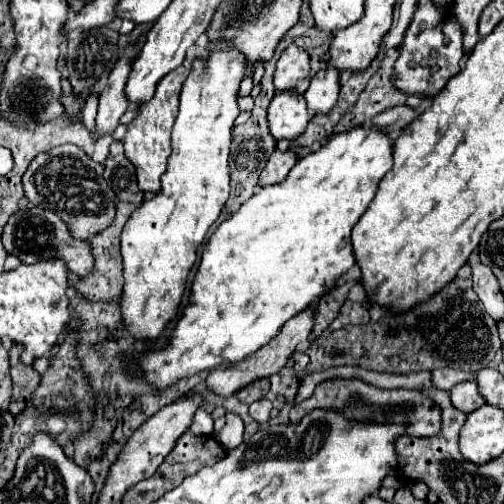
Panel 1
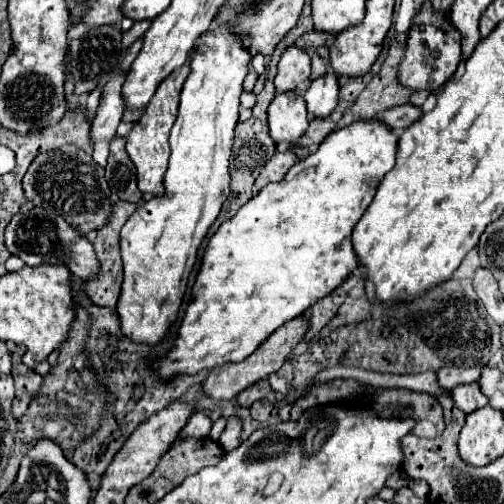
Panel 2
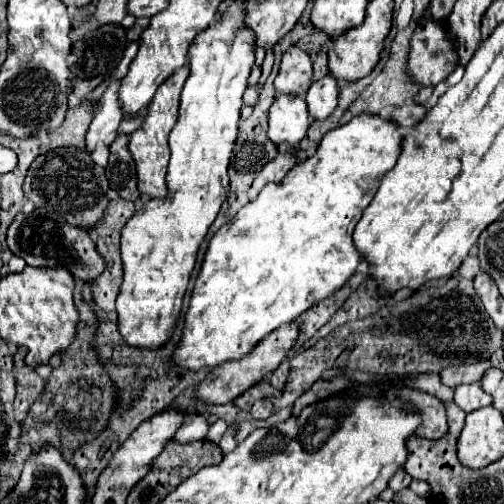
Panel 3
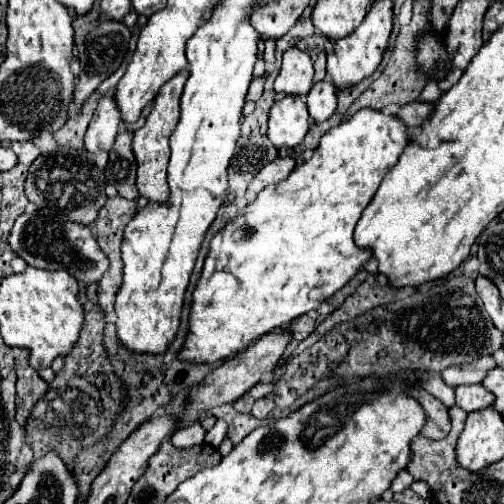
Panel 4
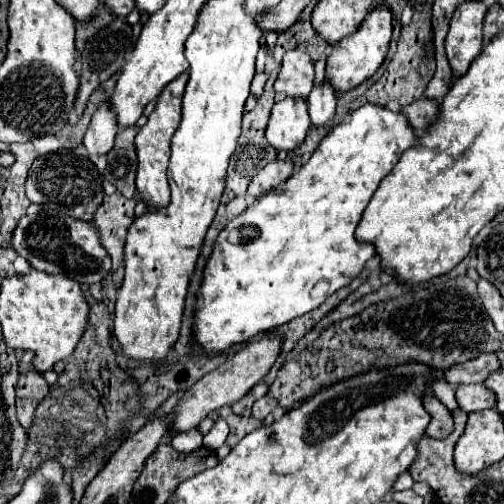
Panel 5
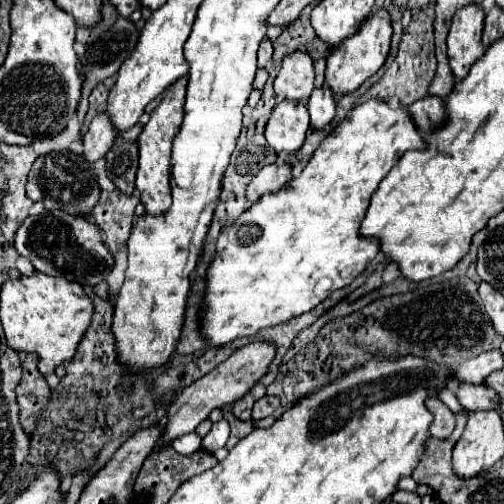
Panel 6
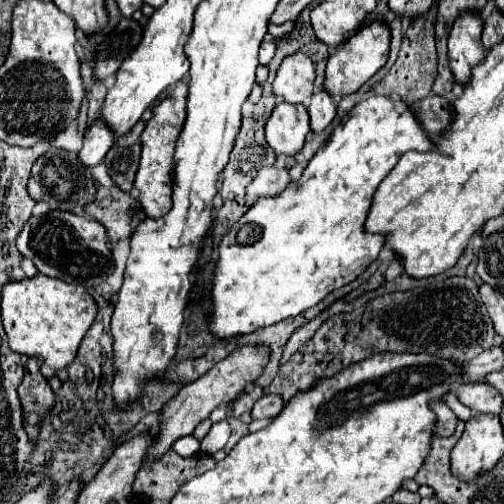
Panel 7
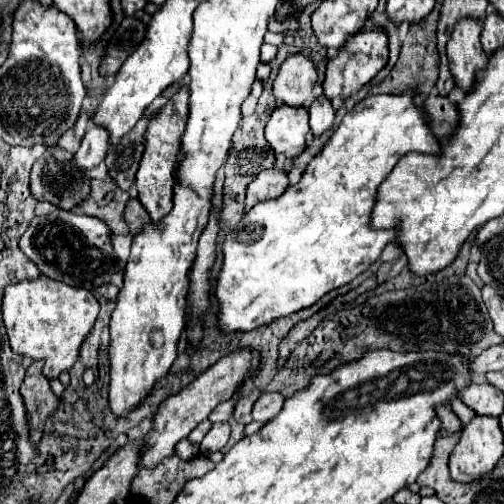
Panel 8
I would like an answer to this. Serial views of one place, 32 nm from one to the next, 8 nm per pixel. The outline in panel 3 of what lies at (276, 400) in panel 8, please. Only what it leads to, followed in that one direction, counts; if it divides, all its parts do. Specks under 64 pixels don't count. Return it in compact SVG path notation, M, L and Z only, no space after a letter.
M262 398L262 400L258 400L258 402L254 402L252 404L252 410L250 410L250 414L256 418L256 420L266 420L270 414L272 414L272 402L268 400L268 398Z

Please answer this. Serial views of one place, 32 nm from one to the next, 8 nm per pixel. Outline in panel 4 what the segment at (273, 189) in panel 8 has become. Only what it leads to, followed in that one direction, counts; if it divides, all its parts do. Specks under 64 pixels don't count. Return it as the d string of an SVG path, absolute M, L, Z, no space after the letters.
M278 156L274 162L270 162L270 164L266 164L256 176L254 176L254 180L252 180L252 184L250 184L250 188L248 188L248 194L250 196L256 196L260 190L264 190L268 184L276 184L276 182L280 182L280 180L284 180L290 172L292 172L292 168L296 166L296 162L294 162L294 158L290 158L290 156Z

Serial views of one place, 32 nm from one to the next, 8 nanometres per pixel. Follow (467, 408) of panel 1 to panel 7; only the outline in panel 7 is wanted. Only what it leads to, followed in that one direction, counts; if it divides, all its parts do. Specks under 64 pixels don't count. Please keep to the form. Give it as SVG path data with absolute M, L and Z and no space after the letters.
M466 382L460 384L456 390L458 400L468 406L474 412L502 412L502 396L494 388L490 388L486 382Z

